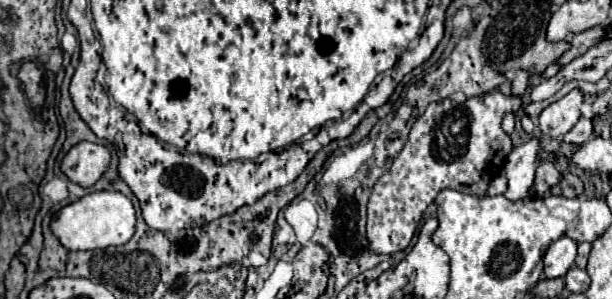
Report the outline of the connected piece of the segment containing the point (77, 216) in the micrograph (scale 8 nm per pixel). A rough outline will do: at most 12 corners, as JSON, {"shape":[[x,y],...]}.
{"shape":[[95,191],[59,209],[53,235],[69,251],[123,245],[133,203]]}

